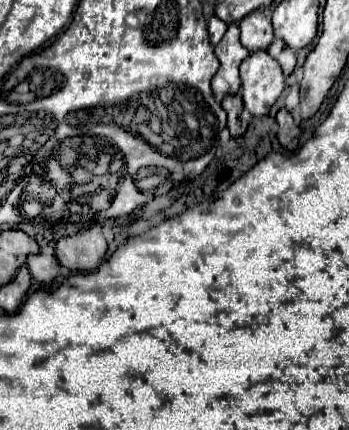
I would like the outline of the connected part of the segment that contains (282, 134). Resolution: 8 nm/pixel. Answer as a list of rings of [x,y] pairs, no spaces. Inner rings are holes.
[[[281,108],[281,110],[277,112],[277,124],[279,124],[279,130],[277,130],[277,140],[279,140],[279,144],[281,144],[285,150],[295,150],[295,148],[297,148],[297,142],[299,142],[301,130],[299,130],[299,126],[293,124],[291,114],[289,114],[285,108]]]

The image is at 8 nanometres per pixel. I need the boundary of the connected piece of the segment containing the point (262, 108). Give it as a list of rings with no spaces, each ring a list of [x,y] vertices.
[[[253,52],[241,64],[241,98],[253,116],[265,116],[285,88],[279,62],[267,52]]]

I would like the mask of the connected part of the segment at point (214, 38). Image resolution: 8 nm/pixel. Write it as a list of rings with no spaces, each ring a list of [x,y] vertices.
[[[213,16],[209,20],[209,34],[211,34],[211,44],[219,44],[219,40],[223,38],[223,34],[227,32],[227,24],[223,20],[219,20],[217,16]]]

